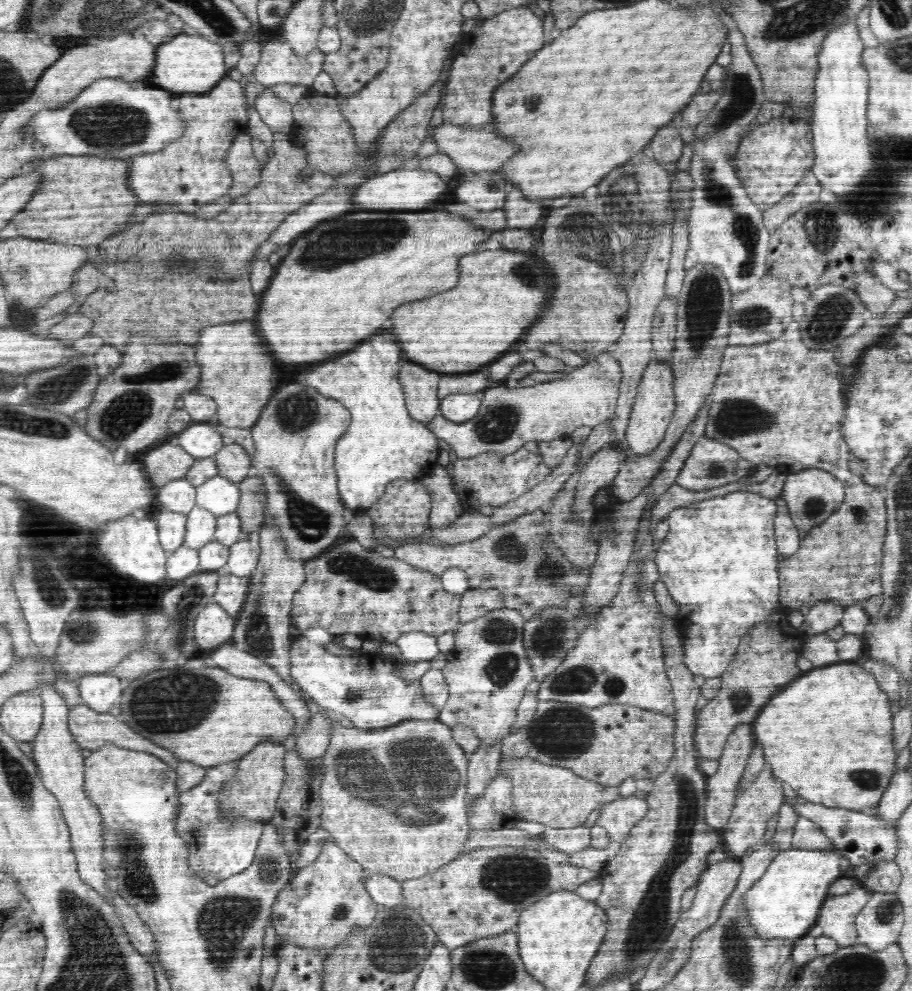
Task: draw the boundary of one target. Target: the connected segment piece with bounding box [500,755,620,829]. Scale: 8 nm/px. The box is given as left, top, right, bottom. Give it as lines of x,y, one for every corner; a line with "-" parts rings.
503,755
500,770
511,781
514,811
528,822
540,822
547,828
574,828
583,825
588,815
603,805
619,799
617,786
606,786
577,776
572,770
548,766
530,758
512,758

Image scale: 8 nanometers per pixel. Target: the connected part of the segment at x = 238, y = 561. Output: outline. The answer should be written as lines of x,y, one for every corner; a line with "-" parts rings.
252,532
240,541
229,546
230,558
220,573
230,573
234,576
251,576
257,567
261,548
259,545
259,532

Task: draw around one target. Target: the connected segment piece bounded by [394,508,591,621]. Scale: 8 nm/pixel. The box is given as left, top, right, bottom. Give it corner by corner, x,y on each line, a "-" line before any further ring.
544,508
516,517
510,522
488,529
480,539
462,544
406,543
394,547
394,558
403,560
418,571
429,572
430,575
442,576
448,569
458,567
468,577
470,590
487,591
496,588
502,596
503,606
518,611
524,620
538,618
549,607
563,606
572,594
578,594
589,585
591,569
579,569
568,560
566,553
560,551
559,545
551,540
550,521
547,519

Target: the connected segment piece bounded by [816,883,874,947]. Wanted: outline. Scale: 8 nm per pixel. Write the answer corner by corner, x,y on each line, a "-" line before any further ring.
856,883
850,892
829,896
820,908
816,924
823,934
833,938
840,947
857,944
854,917
866,906
874,892

